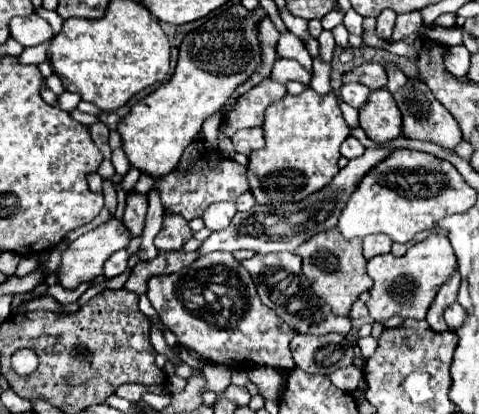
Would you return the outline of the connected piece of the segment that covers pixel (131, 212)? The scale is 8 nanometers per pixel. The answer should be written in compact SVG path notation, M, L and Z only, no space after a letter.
M129 191L125 201L127 203L125 203L125 213L123 213L123 223L131 231L131 235L137 237L143 233L145 213L147 213L147 197L137 191Z

